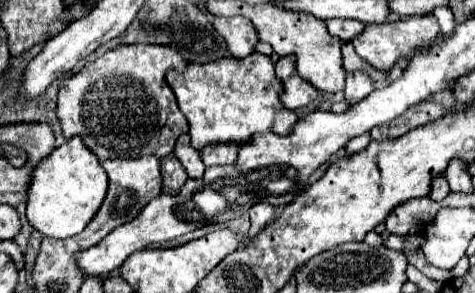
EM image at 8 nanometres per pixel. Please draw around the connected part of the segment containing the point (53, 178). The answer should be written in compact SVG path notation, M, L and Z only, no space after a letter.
M75 135L61 147L55 147L33 171L27 195L27 219L45 237L67 239L79 235L89 225L89 219L97 215L107 187L109 179L101 161L85 147L81 137Z

